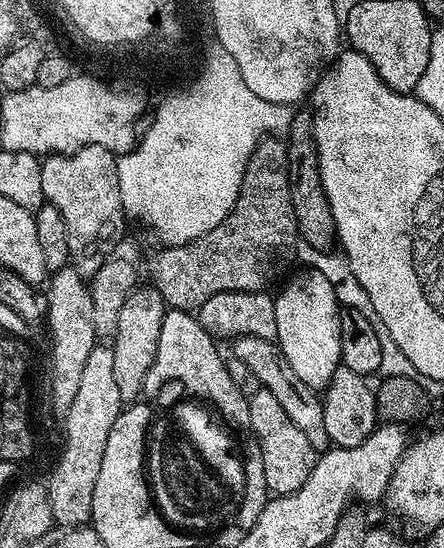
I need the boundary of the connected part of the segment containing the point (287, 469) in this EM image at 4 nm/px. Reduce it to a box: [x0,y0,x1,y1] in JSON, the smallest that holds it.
[248,390,318,495]

